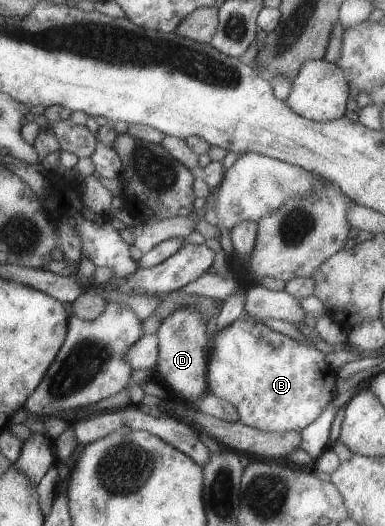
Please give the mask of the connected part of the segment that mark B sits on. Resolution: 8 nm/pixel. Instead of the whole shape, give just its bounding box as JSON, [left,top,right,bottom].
[206,318,336,432]

